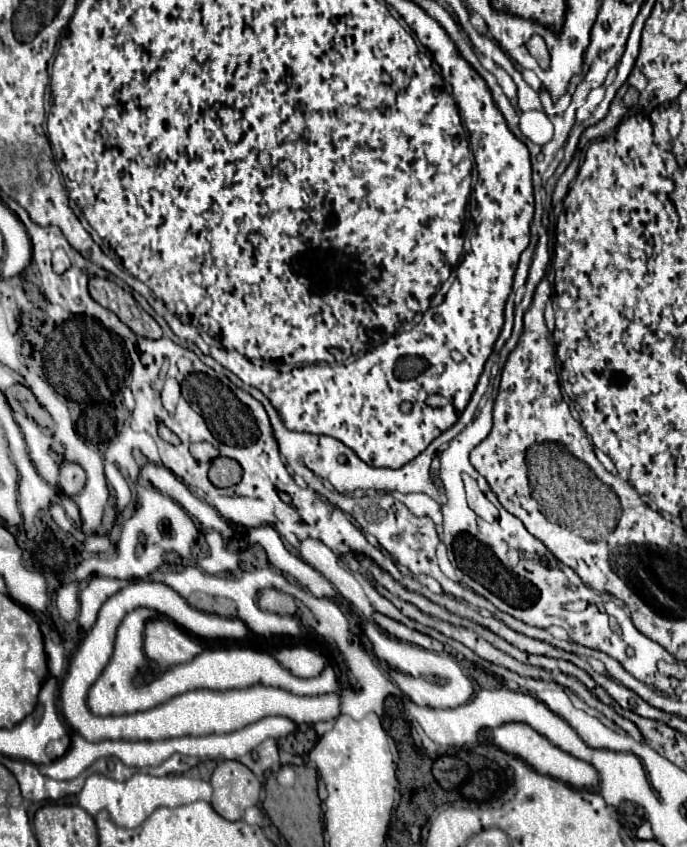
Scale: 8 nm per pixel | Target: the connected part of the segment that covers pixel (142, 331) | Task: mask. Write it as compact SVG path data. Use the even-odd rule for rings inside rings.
M93 277L89 281L89 293L99 305L113 311L135 335L149 339L161 337L161 327L157 325L157 321L151 315L147 315L141 309L141 305L131 297L131 293L123 291L117 283Z

